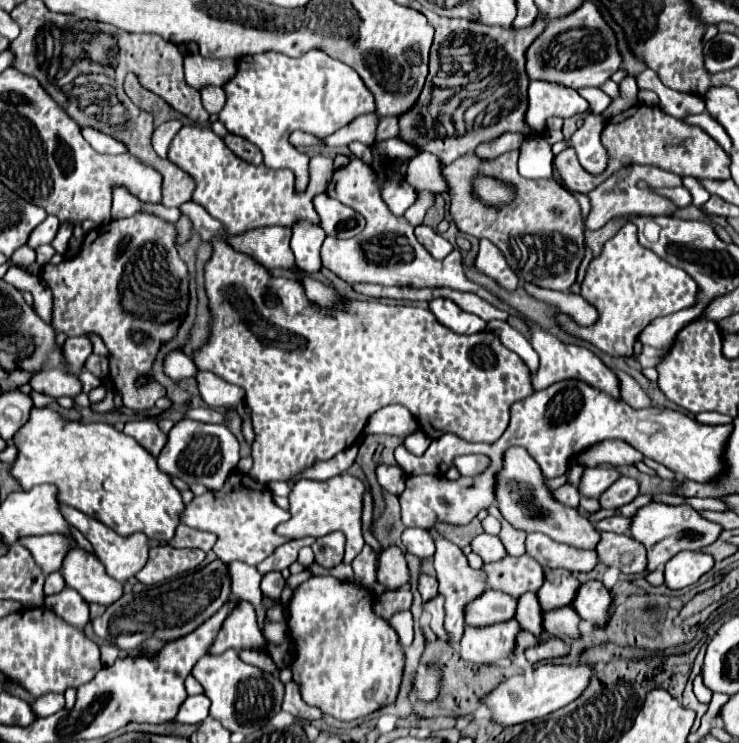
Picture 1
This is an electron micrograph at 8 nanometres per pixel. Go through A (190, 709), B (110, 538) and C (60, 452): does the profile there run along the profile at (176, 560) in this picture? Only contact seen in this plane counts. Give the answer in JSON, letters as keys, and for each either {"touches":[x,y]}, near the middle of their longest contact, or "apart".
{"A":"apart","B":{"touches":[146,561]},"C":{"touches":[159,543]}}

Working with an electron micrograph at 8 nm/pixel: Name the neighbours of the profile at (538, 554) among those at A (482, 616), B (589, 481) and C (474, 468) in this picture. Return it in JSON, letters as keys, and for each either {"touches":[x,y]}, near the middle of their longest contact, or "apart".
{"A":"apart","B":"apart","C":"apart"}

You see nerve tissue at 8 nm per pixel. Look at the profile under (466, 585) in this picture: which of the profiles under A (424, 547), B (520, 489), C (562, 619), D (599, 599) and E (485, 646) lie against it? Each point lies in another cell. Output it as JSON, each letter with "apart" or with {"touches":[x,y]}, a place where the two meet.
{"A":{"touches":[434,542]},"B":"apart","C":"apart","D":"apart","E":{"touches":[461,636]}}

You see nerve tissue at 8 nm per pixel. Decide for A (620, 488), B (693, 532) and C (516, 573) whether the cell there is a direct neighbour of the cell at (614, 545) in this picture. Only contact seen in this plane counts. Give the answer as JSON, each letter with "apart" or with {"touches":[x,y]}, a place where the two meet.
{"A":"apart","B":{"touches":[643,547]},"C":"apart"}

